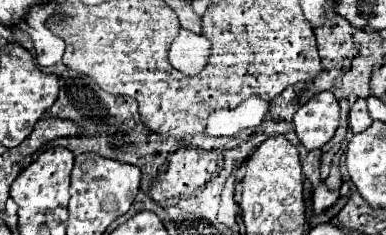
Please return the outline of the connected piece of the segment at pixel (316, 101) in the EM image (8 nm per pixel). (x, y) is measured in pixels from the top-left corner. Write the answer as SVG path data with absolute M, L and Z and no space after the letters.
M330 91L314 95L294 115L294 131L306 149L320 149L338 129L340 107Z

